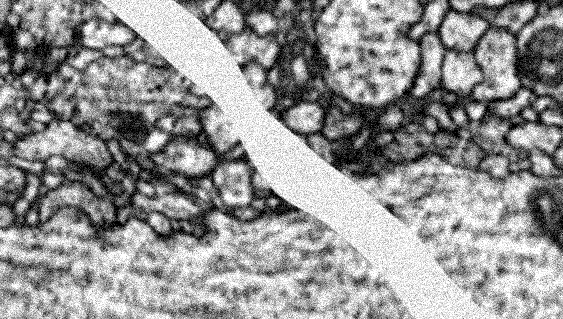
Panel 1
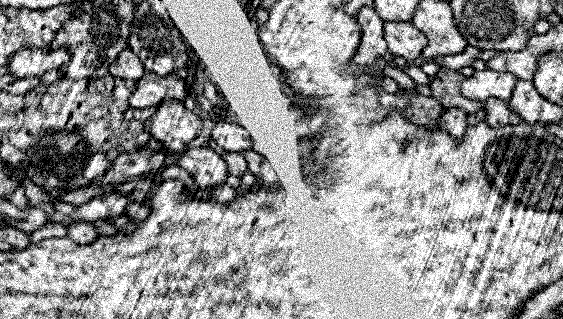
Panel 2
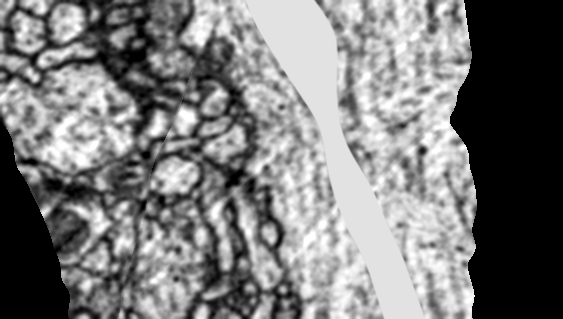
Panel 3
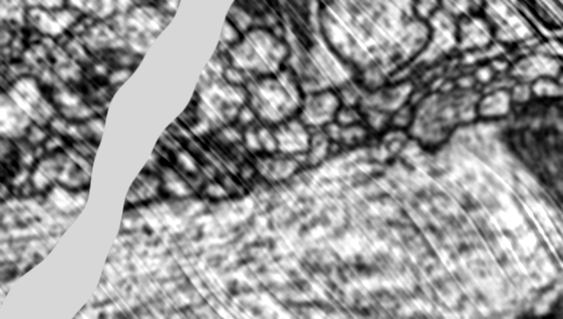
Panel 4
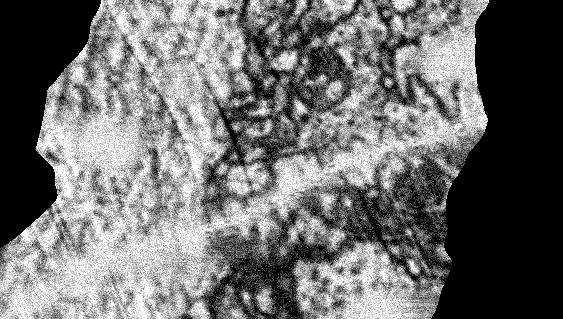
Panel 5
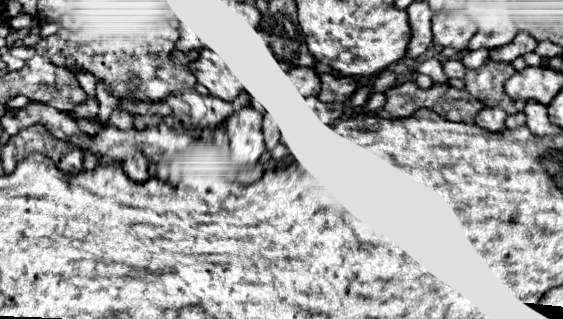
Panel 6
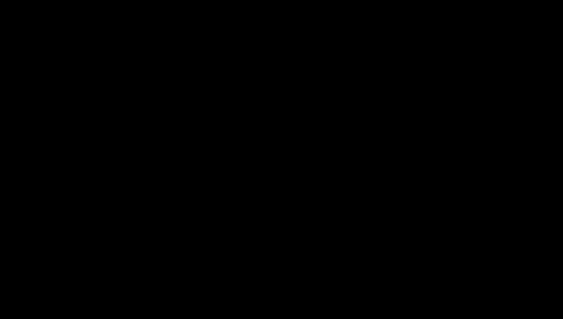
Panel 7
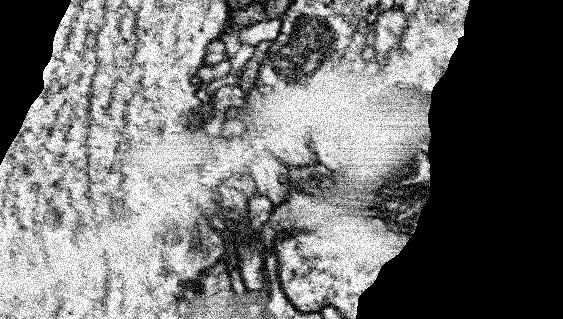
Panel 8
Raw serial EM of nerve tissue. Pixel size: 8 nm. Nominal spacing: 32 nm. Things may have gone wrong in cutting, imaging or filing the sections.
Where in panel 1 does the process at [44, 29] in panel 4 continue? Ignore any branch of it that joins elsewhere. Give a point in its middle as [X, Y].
[95, 36]

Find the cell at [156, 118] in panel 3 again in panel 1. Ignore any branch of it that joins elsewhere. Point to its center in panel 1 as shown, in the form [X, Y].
[338, 126]

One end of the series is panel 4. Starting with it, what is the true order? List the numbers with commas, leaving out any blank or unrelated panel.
4, 8, 5, 2, 1, 6, 3

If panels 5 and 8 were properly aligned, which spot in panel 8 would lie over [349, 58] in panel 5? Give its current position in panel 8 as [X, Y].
[337, 28]

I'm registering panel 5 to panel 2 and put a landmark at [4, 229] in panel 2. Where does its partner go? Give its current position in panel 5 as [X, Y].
[266, 14]

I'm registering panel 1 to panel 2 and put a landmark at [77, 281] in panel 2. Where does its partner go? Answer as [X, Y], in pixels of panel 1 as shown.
[151, 274]

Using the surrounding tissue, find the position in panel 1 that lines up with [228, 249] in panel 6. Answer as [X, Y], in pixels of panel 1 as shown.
[254, 302]

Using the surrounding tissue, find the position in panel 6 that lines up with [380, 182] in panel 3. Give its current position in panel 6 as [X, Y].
[151, 247]

